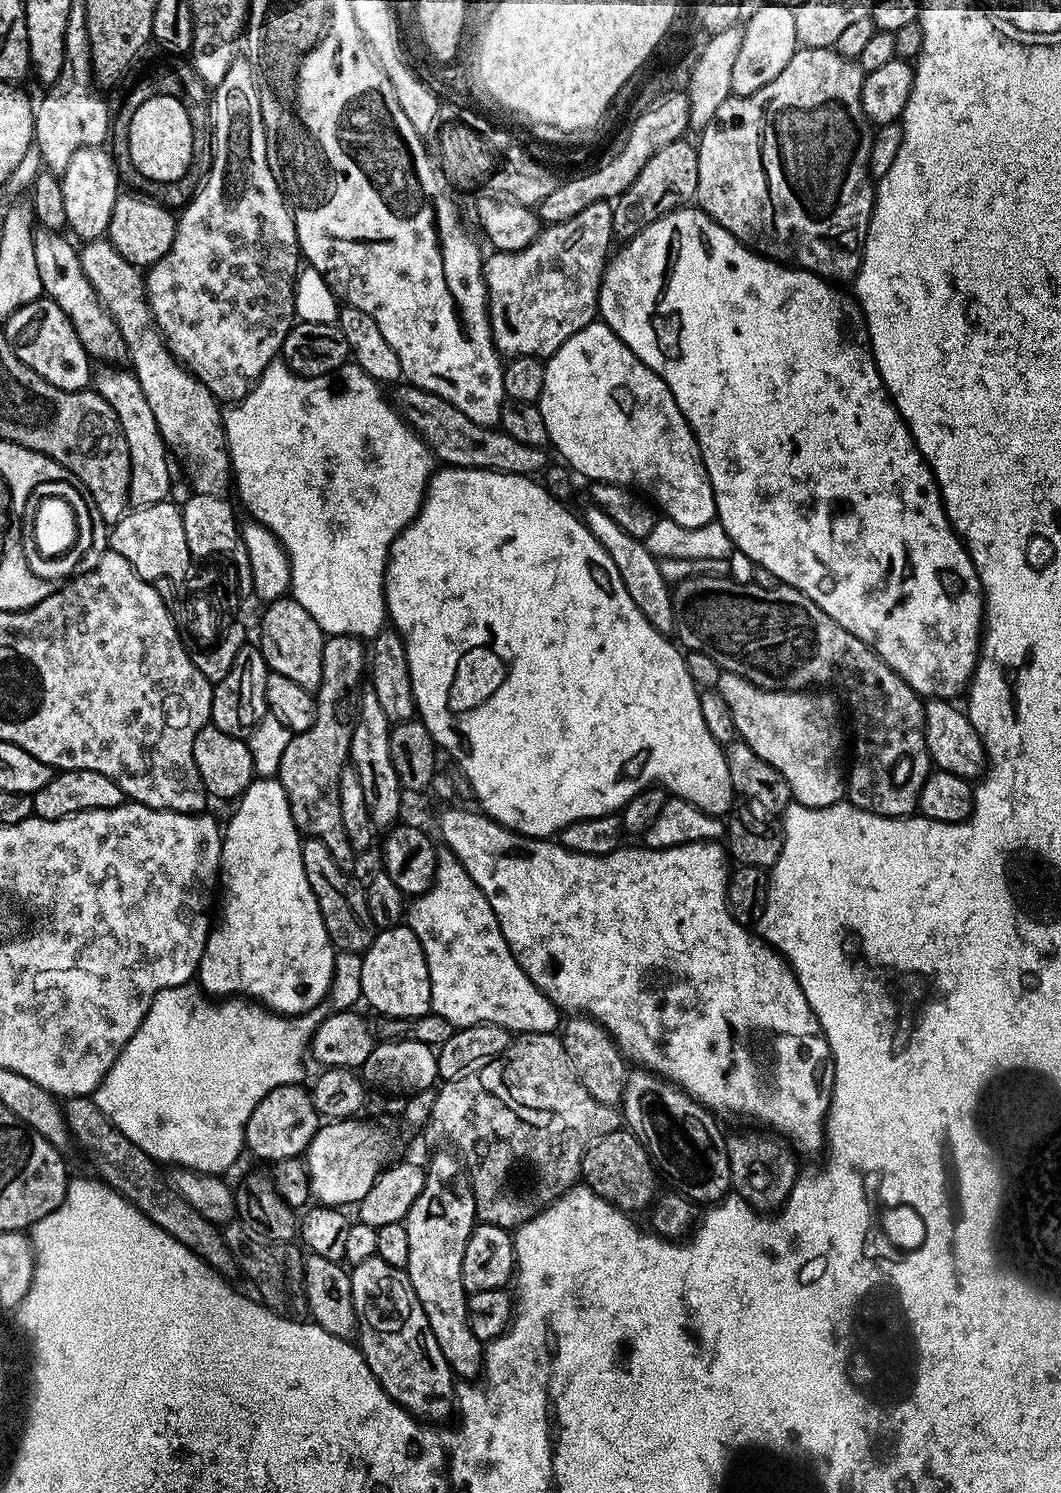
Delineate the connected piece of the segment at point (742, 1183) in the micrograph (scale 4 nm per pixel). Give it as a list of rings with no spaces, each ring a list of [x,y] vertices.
[[[740,1132],[727,1137],[730,1178],[735,1195],[741,1196],[757,1212],[772,1214],[783,1208],[790,1190],[796,1185],[798,1156],[781,1137],[760,1132]]]

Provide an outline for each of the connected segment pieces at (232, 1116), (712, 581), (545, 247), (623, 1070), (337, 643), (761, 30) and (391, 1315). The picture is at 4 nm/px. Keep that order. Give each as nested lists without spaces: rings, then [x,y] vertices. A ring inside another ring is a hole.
[[[192,982],[162,990],[152,999],[150,1010],[146,1014],[146,1018],[142,1018],[142,1026],[138,1026],[134,1038],[130,1038],[130,1042],[126,1042],[126,1046],[118,1054],[114,1066],[110,1066],[110,1070],[104,1075],[100,1085],[96,1087],[94,1099],[98,1110],[102,1110],[102,1114],[106,1114],[106,1118],[110,1118],[110,1122],[114,1122],[117,1130],[126,1134],[126,1138],[130,1138],[130,1142],[134,1142],[134,1146],[142,1149],[153,1162],[159,1162],[164,1166],[176,1164],[172,1166],[177,1169],[190,1168],[193,1172],[201,1174],[224,1174],[224,1171],[239,1158],[240,1152],[245,1151],[244,1127],[250,1114],[254,1114],[254,1106],[258,1106],[258,1102],[262,1102],[262,1098],[266,1098],[266,1094],[270,1094],[270,1090],[305,1079],[303,1077],[304,1068],[300,1063],[303,1062],[304,1056],[306,1060],[312,1034],[323,1022],[325,1015],[325,1009],[319,1007],[312,1009],[311,1012],[304,1012],[300,1016],[281,1016],[280,1013],[271,1011],[247,998],[224,998],[219,1002],[213,1002]]]
[[[690,578],[689,580],[679,581],[672,588],[672,605],[674,606],[674,618],[676,619],[675,635],[680,636],[681,641],[679,640],[679,643],[688,652],[701,652],[709,658],[714,658],[714,662],[718,662],[721,670],[738,674],[742,678],[754,682],[754,686],[759,688],[775,688],[785,692],[795,692],[797,690],[815,689],[815,684],[829,684],[830,687],[837,688],[840,692],[848,692],[848,712],[852,715],[852,736],[856,741],[852,744],[852,765],[849,768],[847,765],[846,768],[847,803],[853,804],[855,808],[861,808],[870,814],[878,814],[879,816],[902,817],[913,815],[920,807],[922,786],[926,782],[928,775],[934,770],[926,746],[926,738],[924,737],[925,701],[917,696],[916,691],[894,670],[890,670],[890,666],[886,666],[886,662],[872,648],[871,644],[862,642],[850,630],[838,626],[838,622],[834,622],[834,618],[830,618],[830,614],[822,611],[813,600],[803,596],[796,588],[787,586],[772,587],[776,588],[763,588],[760,582],[740,584],[737,580],[731,578]]]
[[[599,200],[586,206],[586,210],[578,210],[578,214],[574,214],[574,218],[566,218],[566,222],[541,227],[530,246],[517,252],[493,251],[492,257],[484,260],[488,321],[492,327],[492,341],[501,357],[553,356],[562,342],[597,319],[600,279],[604,276],[604,265],[610,259],[608,247],[612,243],[612,204],[607,200]]]
[[[572,1014],[563,1021],[562,1039],[568,1061],[572,1063],[582,1086],[590,1090],[590,1094],[599,1104],[619,1105],[624,1098],[624,1087],[628,1081],[630,1068],[624,1053],[616,1047],[616,1041],[611,1034],[589,1016]]]
[[[329,636],[324,641],[322,650],[322,678],[314,689],[316,697],[316,717],[310,730],[295,733],[291,737],[286,750],[282,753],[278,779],[286,790],[286,798],[290,806],[290,814],[294,818],[296,828],[305,837],[313,836],[318,842],[326,842],[330,854],[334,854],[334,862],[342,866],[342,870],[352,872],[355,869],[358,853],[351,848],[345,827],[342,824],[342,811],[339,805],[339,774],[349,763],[352,751],[352,726],[354,723],[354,698],[359,697],[362,685],[366,680],[366,644],[354,636]]]
[[[768,2],[754,9],[752,17],[747,20],[748,17],[742,24],[742,46],[738,46],[738,59],[734,62],[732,90],[738,96],[754,94],[754,90],[762,90],[766,82],[778,78],[778,74],[782,74],[782,66],[790,62],[798,47],[791,8]]]
[[[375,1255],[366,1258],[366,1262],[351,1265],[350,1275],[358,1325],[358,1347],[384,1393],[421,1422],[446,1419],[452,1408],[454,1412],[454,1373],[434,1338],[434,1330],[430,1330],[426,1310],[422,1310],[422,1302],[418,1302],[418,1294],[414,1294],[407,1271],[390,1266],[390,1262],[382,1262],[382,1258]]]

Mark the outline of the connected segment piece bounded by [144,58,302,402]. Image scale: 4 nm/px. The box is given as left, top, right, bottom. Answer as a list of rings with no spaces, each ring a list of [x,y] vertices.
[[[238,58],[232,63],[230,70],[226,70],[226,78],[222,78],[222,82],[214,90],[212,118],[215,148],[212,171],[209,172],[207,180],[200,185],[196,197],[179,213],[174,242],[170,250],[166,250],[164,257],[147,269],[144,289],[148,291],[148,305],[154,322],[164,335],[166,346],[172,351],[177,362],[184,365],[190,374],[194,374],[194,378],[198,378],[198,382],[202,382],[202,386],[206,386],[206,390],[210,390],[210,394],[214,394],[217,400],[235,402],[246,398],[246,394],[250,394],[250,390],[259,382],[260,375],[277,359],[282,342],[297,319],[296,277],[300,275],[302,257],[292,209],[289,208],[285,194],[279,182],[274,178],[270,170],[270,162],[266,158],[266,130],[262,122],[260,86],[256,83],[256,69],[252,67],[248,59]]]

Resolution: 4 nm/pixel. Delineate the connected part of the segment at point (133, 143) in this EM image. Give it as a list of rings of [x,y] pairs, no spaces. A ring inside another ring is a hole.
[[[174,94],[164,95],[152,96],[142,102],[138,110],[134,110],[134,118],[130,118],[130,126],[126,129],[128,156],[143,179],[174,182],[182,178],[190,166],[194,138],[186,106],[182,106],[182,102]]]

